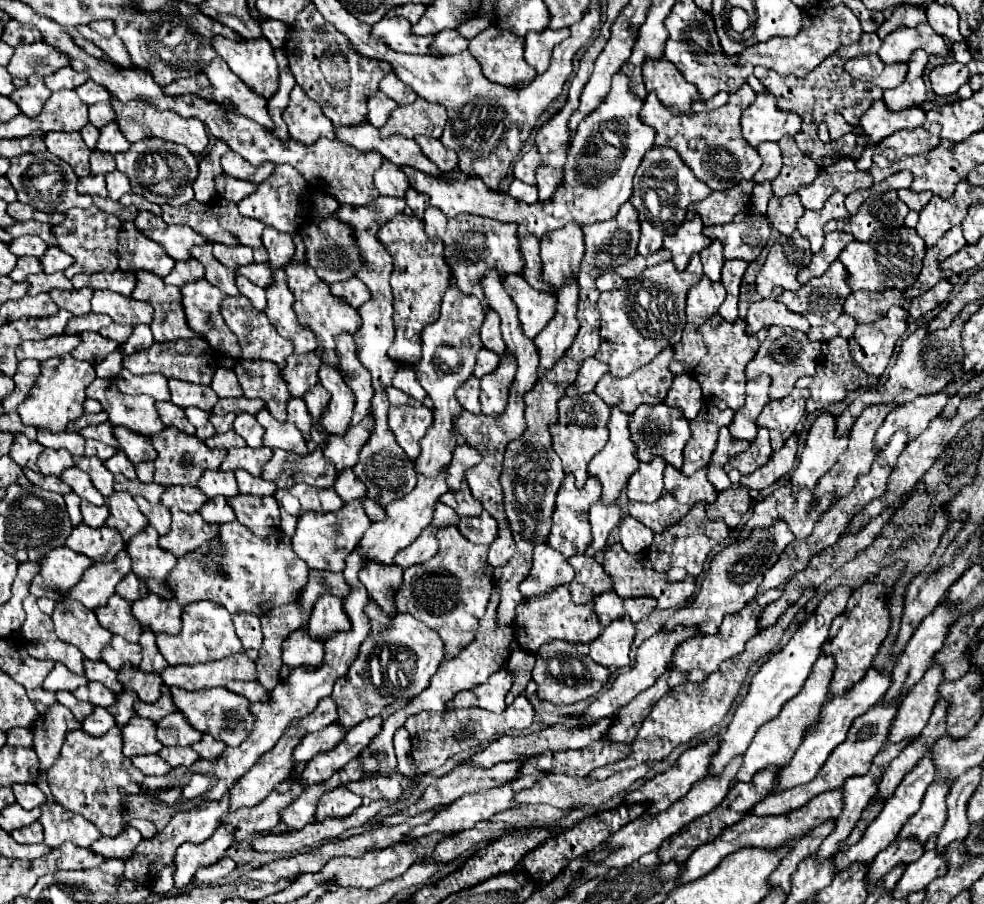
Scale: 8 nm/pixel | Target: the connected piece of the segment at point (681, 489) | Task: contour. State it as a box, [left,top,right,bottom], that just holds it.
[629,466,717,532]

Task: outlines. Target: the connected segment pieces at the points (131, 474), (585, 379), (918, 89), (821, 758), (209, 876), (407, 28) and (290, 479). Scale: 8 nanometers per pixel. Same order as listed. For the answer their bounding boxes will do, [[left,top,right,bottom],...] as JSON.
[[105,452,135,478],[567,358,609,396],[883,50,927,112],[775,668,891,790],[195,856,237,884],[373,18,439,56],[261,448,337,488]]

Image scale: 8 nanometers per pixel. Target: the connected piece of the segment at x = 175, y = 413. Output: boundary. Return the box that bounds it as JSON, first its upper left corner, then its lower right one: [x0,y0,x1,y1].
[157,402,195,436]

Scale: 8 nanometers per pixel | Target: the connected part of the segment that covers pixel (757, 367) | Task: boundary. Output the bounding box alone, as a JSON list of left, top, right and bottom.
[745,326,821,400]

